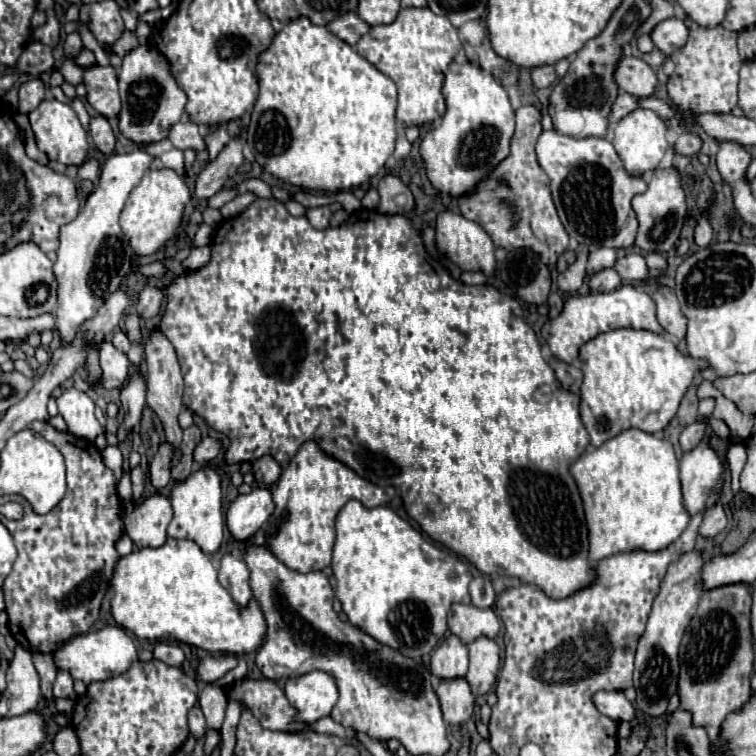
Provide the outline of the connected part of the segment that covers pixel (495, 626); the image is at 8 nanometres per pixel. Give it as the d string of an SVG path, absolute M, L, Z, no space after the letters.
M455 603L451 607L449 631L457 635L465 645L483 635L495 639L499 629L501 629L499 617L491 607L479 609L475 605L461 605L461 603Z

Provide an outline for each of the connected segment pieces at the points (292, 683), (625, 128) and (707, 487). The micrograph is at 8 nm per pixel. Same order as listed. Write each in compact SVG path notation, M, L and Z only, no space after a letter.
M311 671L285 683L285 697L295 705L295 721L313 723L331 713L337 703L335 679L323 671Z
M635 109L631 111L627 117L623 117L617 125L615 125L615 137L613 137L613 145L625 165L625 169L629 173L635 173L635 175L641 175L649 169L657 169L665 151L669 149L669 143L667 143L667 125L665 121L655 113L655 111L649 111L649 109Z
M703 439L693 451L681 457L679 477L683 489L683 505L687 513L695 515L705 507L705 501L721 473L721 459L711 447L707 447L707 439Z

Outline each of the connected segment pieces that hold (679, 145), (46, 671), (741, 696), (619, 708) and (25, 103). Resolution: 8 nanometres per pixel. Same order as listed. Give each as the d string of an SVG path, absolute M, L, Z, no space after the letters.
M683 133L675 145L671 147L671 151L675 155L683 155L683 157L691 157L701 149L701 139L695 133Z
M33 653L33 665L41 677L41 695L43 699L47 701L49 697L53 697L51 693L51 685L55 681L55 675L57 675L57 667L55 667L55 661L51 655L47 653Z
M725 585L703 591L697 613L687 627L679 647L679 699L683 709L695 717L695 725L707 729L711 743L723 751L721 725L725 717L739 711L751 699L751 671L753 671L753 639L751 639L751 595L745 585Z
M599 691L593 697L593 705L599 709L599 713L615 721L629 721L635 715L633 705L623 697L621 691Z
M31 79L19 87L19 111L29 113L45 99L45 87L41 79Z

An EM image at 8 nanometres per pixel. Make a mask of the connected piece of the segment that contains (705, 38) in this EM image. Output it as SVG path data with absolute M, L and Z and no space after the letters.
M691 25L689 41L671 55L675 61L675 73L669 77L667 89L671 105L679 111L681 125L695 125L695 117L703 113L731 113L731 109L737 105L737 75L741 67L737 35L737 31L727 31L723 27L705 29Z

